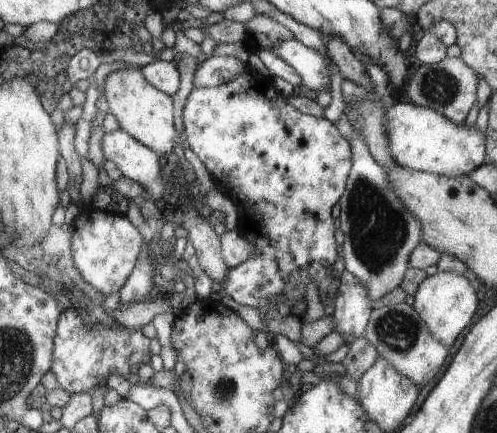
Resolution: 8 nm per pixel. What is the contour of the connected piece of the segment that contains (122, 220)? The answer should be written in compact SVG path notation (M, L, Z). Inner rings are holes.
M90 205L79 209L71 227L72 256L80 276L106 297L118 292L129 280L141 258L145 244L138 228L125 215L96 210Z

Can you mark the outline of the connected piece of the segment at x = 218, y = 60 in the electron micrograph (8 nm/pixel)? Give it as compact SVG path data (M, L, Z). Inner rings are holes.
M214 56L202 63L199 63L192 84L194 88L217 87L221 84L230 82L237 77L238 74L248 69L249 63L241 62L233 56Z

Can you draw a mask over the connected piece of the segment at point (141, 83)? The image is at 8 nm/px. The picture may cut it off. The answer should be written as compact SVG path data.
M122 66L120 70L106 76L104 96L109 104L109 112L118 120L120 129L165 160L175 159L175 156L172 156L176 144L172 98L146 82L141 68Z

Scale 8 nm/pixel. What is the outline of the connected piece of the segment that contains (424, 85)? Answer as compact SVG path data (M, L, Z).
M446 57L438 64L418 66L406 81L406 96L418 106L438 111L446 118L465 124L466 116L477 101L478 76L461 57Z

